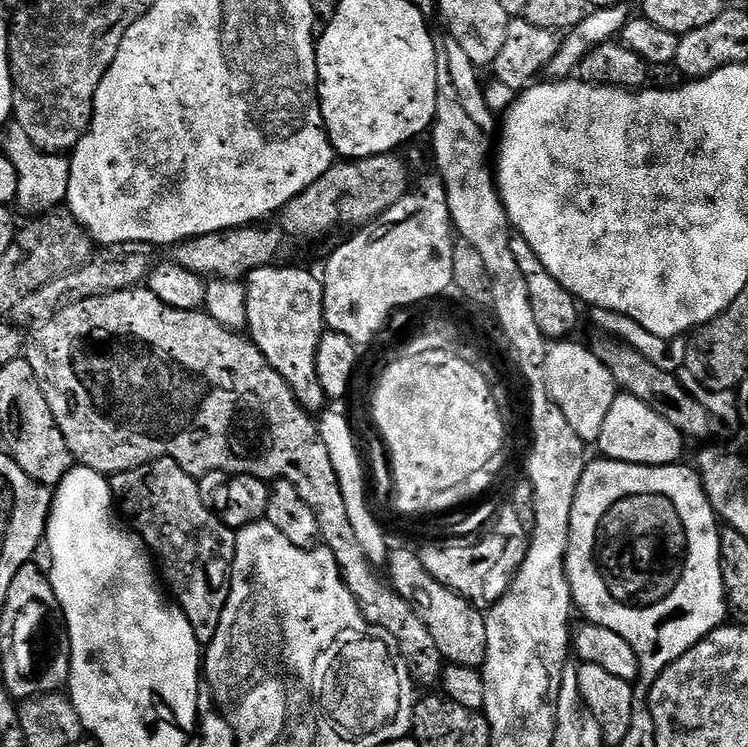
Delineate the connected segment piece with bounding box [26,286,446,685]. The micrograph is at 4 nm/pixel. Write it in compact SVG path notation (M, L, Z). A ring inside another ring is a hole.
M137 286L79 300L61 308L59 312L54 314L54 318L50 318L46 323L31 329L26 340L26 359L30 362L30 370L34 370L34 378L38 378L38 386L42 386L42 394L46 394L46 402L50 405L50 414L54 416L54 422L62 431L62 438L66 439L66 446L70 446L70 452L75 463L83 468L89 468L113 477L119 472L129 472L138 466L146 466L150 462L169 456L171 460L178 462L178 466L182 466L182 470L186 470L186 474L197 478L210 474L211 471L224 471L229 477L253 476L269 482L285 480L294 485L298 494L302 494L302 498L306 498L310 510L314 510L314 518L318 518L318 526L320 527L320 540L334 554L342 578L346 582L350 594L354 594L365 618L374 626L386 630L386 634L390 634L396 639L396 645L402 659L408 663L408 669L412 671L413 677L421 685L423 685L422 683L432 684L435 680L437 683L441 679L446 661L440 655L438 646L434 646L434 638L430 638L430 630L423 625L418 614L412 611L412 606L396 593L391 583L385 582L382 576L382 581L380 581L380 576L376 573L379 572L377 565L369 562L361 544L358 543L358 537L354 534L354 526L350 526L350 518L346 514L346 498L342 498L342 486L338 486L338 474L334 474L334 462L330 462L330 450L326 450L326 442L320 436L317 421L296 401L295 395L282 378L282 374L278 374L278 370L274 370L274 366L270 366L270 362L266 362L266 358L256 349L255 344L247 335L222 326L213 316L209 316L207 311L174 310L170 306L166 306L166 302L158 302L158 298L154 298L154 294L147 286ZM178 364L190 368L192 372L204 376L206 380L178 380Z

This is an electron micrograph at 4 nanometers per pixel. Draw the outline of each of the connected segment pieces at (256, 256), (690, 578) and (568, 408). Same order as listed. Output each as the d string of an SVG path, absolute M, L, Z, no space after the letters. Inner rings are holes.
M389 154L371 156L365 160L337 162L333 164L330 171L322 174L322 178L318 178L318 182L314 182L314 186L310 186L305 192L295 196L285 208L280 209L278 213L280 228L272 224L273 222L264 222L259 226L231 228L225 232L195 236L193 240L181 240L171 249L171 263L182 266L201 278L243 281L248 273L259 268L271 268L279 261L276 259L280 256L280 243L283 242L284 236L289 236L290 239L297 240L300 244L308 244L311 240L320 240L323 236L330 235L335 228L340 228L343 224L356 224L352 226L371 224L377 216L384 213L390 206L394 206L394 202L398 202L405 192L409 191L408 168L398 157L399 155Z
M596 458L596 461L585 463L584 473L578 482L578 490L574 494L574 506L570 510L570 538L566 554L566 574L570 582L573 605L584 615L583 619L590 624L606 626L606 630L614 630L614 634L622 634L626 642L630 642L630 650L638 658L640 675L638 684L644 690L652 687L653 682L663 674L666 666L670 666L686 650L690 650L702 638L706 638L716 628L729 619L730 609L728 597L724 595L724 579L722 578L722 562L720 561L720 529L718 517L708 501L704 484L700 481L700 473L695 467L684 465L684 462L674 464L627 464L621 460Z
M565 338L553 343L546 354L546 390L550 390L550 398L566 414L566 422L574 429L574 434L586 442L599 441L602 426L606 423L606 414L610 414L610 406L614 406L618 395L618 387L610 370L597 358L593 349L587 344L575 344L575 339Z

